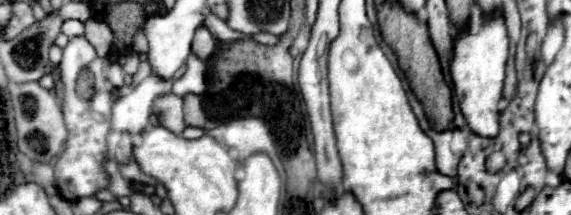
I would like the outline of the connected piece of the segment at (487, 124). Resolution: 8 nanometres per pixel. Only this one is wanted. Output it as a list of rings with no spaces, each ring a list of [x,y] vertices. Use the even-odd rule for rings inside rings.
[[[502,17],[484,19],[480,33],[460,31],[454,39],[454,57],[450,63],[450,73],[454,81],[456,99],[460,111],[472,129],[472,133],[480,137],[496,137],[498,135],[498,101],[502,99],[504,85],[504,69],[508,61],[508,35]]]

